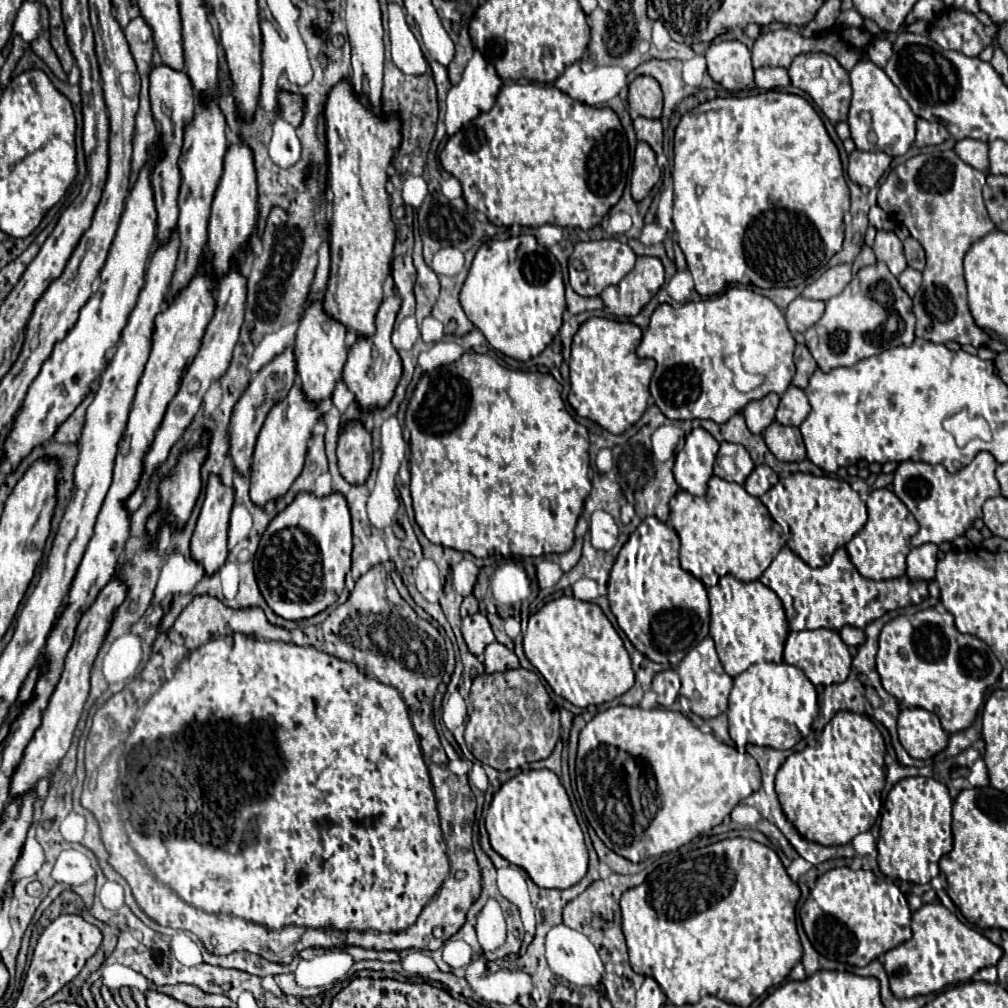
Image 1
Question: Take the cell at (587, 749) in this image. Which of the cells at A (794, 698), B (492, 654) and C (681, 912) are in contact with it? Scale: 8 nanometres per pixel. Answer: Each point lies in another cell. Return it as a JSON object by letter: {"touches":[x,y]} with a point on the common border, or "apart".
{"A":{"touches":[737,748]},"B":"apart","C":{"touches":[675,850]}}

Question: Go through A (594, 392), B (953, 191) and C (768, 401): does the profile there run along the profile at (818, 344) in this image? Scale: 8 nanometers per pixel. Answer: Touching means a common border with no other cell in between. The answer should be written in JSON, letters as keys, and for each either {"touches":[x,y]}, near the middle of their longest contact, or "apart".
{"A":"apart","B":{"touches":[914,316]},"C":"apart"}

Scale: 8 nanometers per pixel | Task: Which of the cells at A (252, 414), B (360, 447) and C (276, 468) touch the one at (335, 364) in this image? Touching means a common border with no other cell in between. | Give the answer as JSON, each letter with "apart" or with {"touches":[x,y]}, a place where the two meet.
{"A":{"touches":[294,365]},"B":"apart","C":{"touches":[303,394]}}

